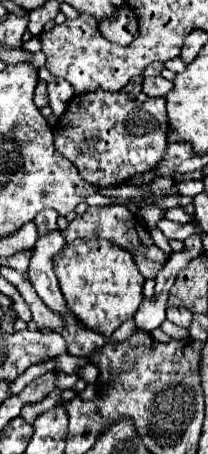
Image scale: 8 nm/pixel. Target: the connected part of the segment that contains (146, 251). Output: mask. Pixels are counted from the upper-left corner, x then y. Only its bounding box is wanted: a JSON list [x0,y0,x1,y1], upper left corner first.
[61,205,169,279]

